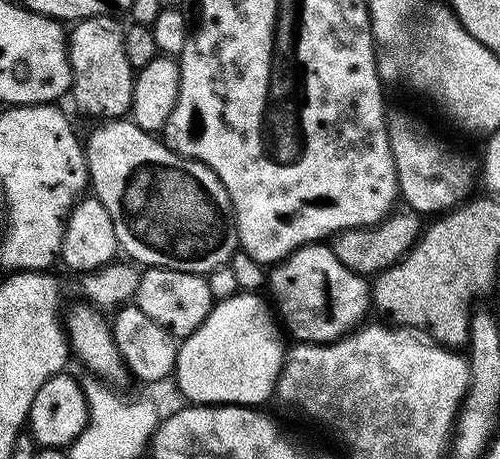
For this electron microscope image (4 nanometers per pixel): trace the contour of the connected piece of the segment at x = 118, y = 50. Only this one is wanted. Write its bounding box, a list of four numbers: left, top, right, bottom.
[68,16,135,119]

